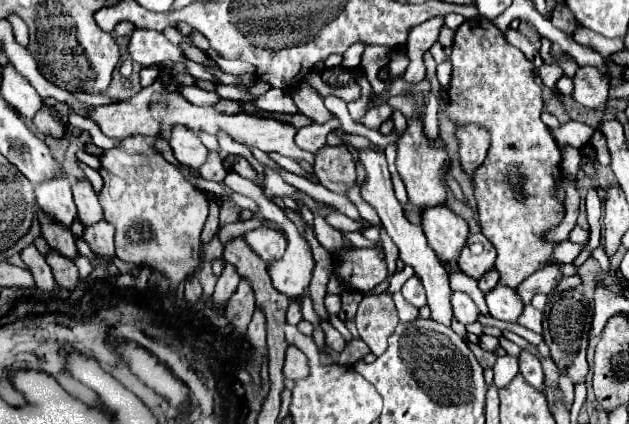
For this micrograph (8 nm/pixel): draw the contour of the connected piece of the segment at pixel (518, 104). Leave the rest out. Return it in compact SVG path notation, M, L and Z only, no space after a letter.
M475 16L475 18L465 20L465 22L457 28L455 40L453 40L451 62L453 62L453 74L451 74L451 82L449 82L449 90L447 90L449 100L445 102L443 114L445 114L455 126L477 124L477 126L485 128L485 130L489 132L489 136L491 136L491 146L489 146L489 150L487 150L487 156L485 156L483 164L477 166L477 170L473 172L471 186L473 186L473 196L475 196L475 200L477 200L481 232L483 232L483 236L487 236L487 238L493 242L493 246L497 248L497 262L495 262L495 268L497 268L499 274L501 274L501 282L507 284L509 288L517 290L517 286L519 286L523 280L527 280L527 276L535 274L539 268L543 268L543 266L551 260L555 248L559 246L559 242L549 242L549 240L545 238L545 234L547 234L549 230L553 230L553 228L563 220L563 216L565 216L565 206L563 206L563 202L557 200L557 190L559 190L559 186L561 186L561 184L559 184L559 182L561 182L561 170L559 170L559 164L561 164L561 148L557 146L557 142L555 142L555 138L553 138L553 134L551 134L551 130L541 122L543 90L541 90L541 86L537 84L537 76L535 76L535 66L533 66L533 62L531 62L519 48L515 48L515 46L511 46L511 44L507 42L505 36L503 36L503 32L501 32L491 20L487 20L487 18L483 18L483 16Z

